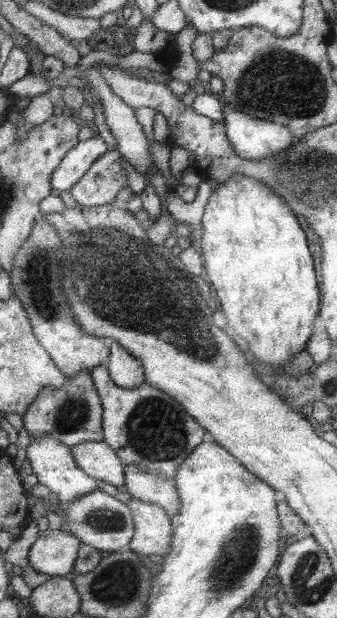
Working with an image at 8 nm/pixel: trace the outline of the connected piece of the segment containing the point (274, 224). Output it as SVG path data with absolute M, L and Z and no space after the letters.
M234 175L221 185L212 186L200 221L202 237L196 248L202 252L205 280L214 287L227 327L245 341L251 355L270 365L274 373L283 372L288 361L306 349L310 341L311 321L317 317L319 291L313 273L311 253L303 231L295 221L295 213L275 191L246 175Z

